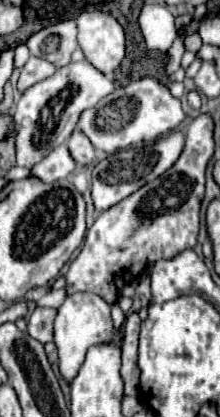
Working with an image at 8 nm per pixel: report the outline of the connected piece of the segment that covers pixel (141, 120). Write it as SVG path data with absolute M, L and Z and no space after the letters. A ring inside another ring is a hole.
M143 77L103 97L101 105L89 109L79 119L79 129L91 139L95 149L115 153L137 141L155 141L179 127L185 113L181 101L169 93L169 87L153 77Z

